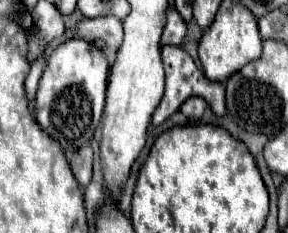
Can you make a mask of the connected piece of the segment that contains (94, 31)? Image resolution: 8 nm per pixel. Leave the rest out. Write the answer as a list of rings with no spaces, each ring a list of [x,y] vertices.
[[[114,17],[82,19],[78,23],[78,37],[86,41],[102,39],[110,47],[110,51],[118,51],[118,43],[122,43],[122,21]]]

